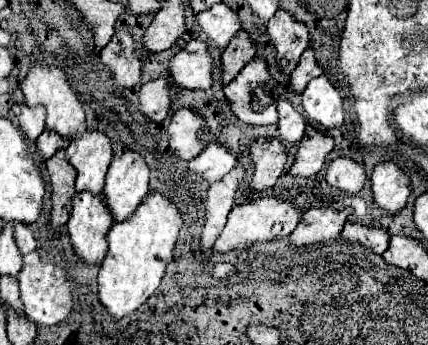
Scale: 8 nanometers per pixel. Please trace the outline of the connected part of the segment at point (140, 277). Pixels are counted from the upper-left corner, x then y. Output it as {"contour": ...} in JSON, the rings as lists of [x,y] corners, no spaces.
{"contour":[[[147,194],[129,220],[111,226],[107,234],[109,252],[97,276],[99,302],[107,314],[111,314],[111,318],[121,320],[129,312],[135,312],[157,290],[165,274],[165,266],[171,260],[181,224],[179,210],[169,200],[165,200],[161,194]]]}

